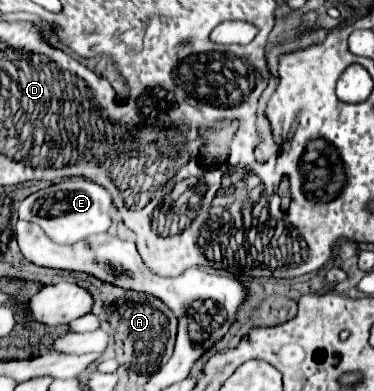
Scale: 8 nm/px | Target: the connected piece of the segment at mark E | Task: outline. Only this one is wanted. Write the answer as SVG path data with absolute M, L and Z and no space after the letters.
M72 179L64 183L56 183L42 191L32 193L20 205L20 219L32 221L44 229L44 233L56 243L76 243L82 237L106 233L112 225L112 211L114 203L108 191L92 181L86 179Z

